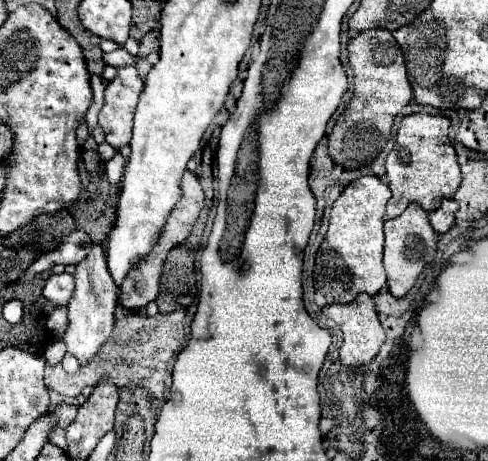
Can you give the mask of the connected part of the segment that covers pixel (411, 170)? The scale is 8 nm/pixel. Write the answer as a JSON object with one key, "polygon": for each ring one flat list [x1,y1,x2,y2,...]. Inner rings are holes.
{"polygon":[[410,114,400,122,396,144,386,158,386,178,392,198,386,206,388,218,400,216,408,204,418,202,426,212,438,210,444,198,452,198,462,182,454,146,448,138,450,120,436,114]]}

